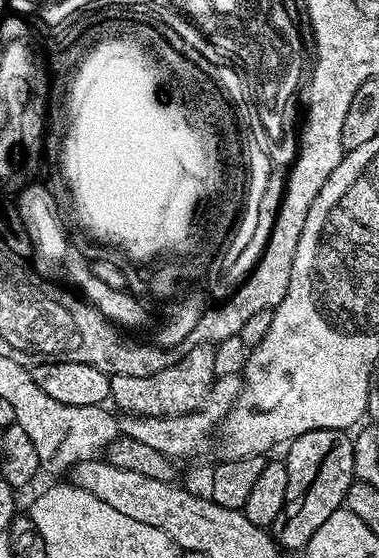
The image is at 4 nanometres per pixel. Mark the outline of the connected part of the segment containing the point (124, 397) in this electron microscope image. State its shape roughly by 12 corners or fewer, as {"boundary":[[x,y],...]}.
{"boundary":[[215,349],[157,376],[110,375],[126,415],[171,418],[204,405]]}

